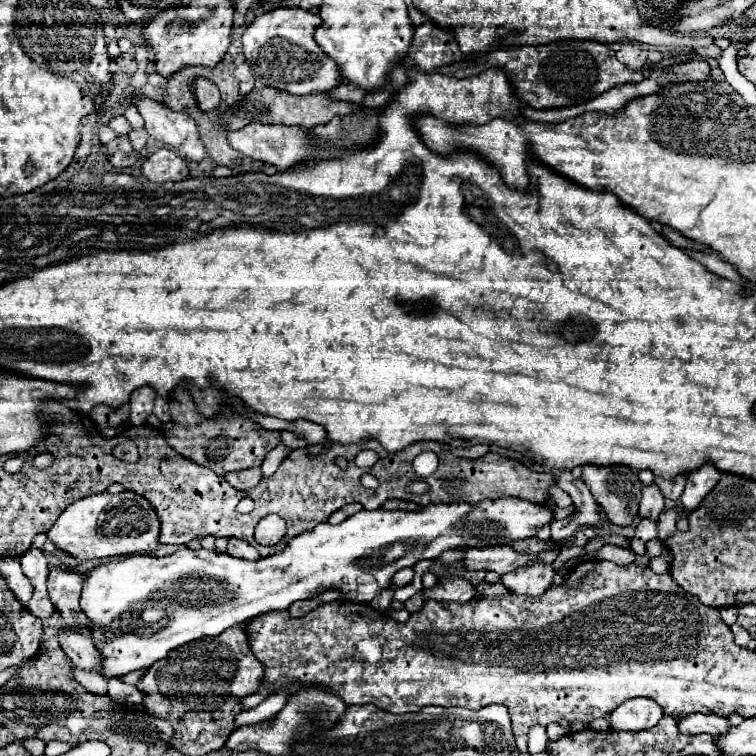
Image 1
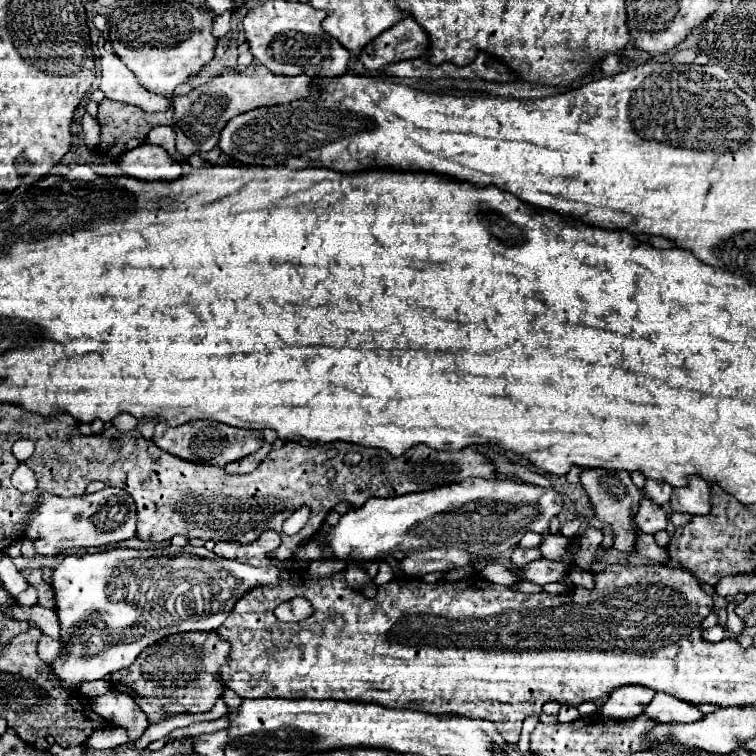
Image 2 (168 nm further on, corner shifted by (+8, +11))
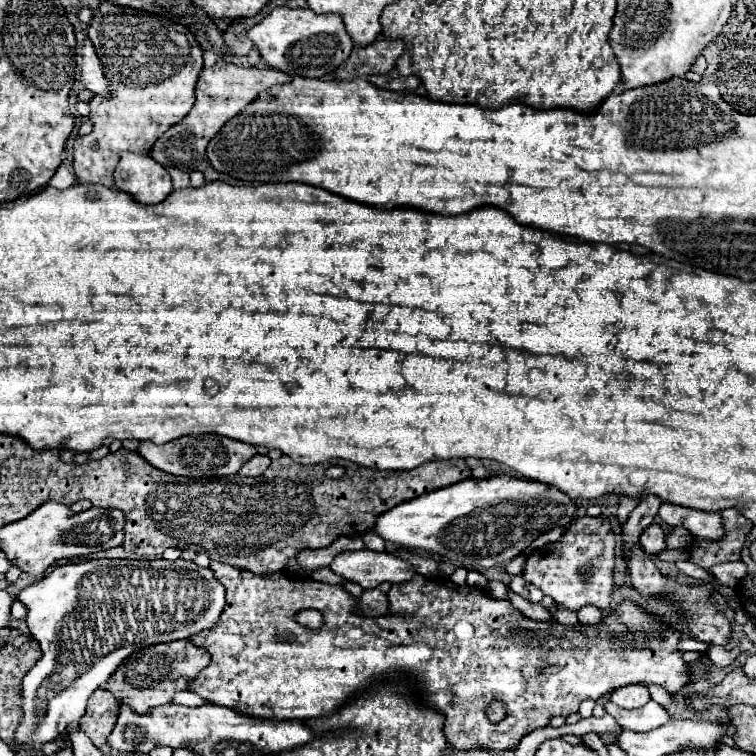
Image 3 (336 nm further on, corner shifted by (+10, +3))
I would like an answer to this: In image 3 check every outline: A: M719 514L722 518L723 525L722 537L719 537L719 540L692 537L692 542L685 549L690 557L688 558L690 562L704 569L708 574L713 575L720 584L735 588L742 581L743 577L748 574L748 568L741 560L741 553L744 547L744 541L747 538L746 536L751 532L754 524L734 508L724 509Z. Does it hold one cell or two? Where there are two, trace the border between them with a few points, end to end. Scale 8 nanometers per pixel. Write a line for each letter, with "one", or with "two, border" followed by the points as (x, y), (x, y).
A: two, border (740, 559), (716, 564), (710, 570), (712, 574)

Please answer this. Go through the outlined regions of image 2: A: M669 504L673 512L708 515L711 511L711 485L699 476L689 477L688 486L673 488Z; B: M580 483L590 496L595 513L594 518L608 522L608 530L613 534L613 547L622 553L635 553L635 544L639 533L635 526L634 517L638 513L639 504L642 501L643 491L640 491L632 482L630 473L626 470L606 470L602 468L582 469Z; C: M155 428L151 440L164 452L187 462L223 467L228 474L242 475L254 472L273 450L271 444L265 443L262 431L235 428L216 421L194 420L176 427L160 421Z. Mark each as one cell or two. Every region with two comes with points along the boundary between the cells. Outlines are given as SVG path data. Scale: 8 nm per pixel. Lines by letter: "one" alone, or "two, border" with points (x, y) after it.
A: one
B: one
C: two, border (264, 442), (256, 451), (227, 463), (223, 467)

